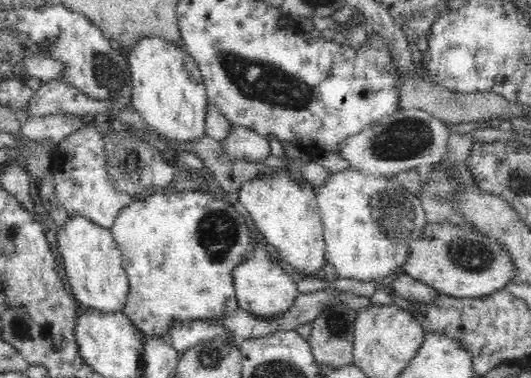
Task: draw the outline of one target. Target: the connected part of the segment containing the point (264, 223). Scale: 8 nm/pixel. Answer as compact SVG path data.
M270 174L248 180L237 194L240 204L250 213L262 238L278 248L282 262L308 276L314 276L324 268L327 252L323 238L323 221L317 193L310 184L292 180L287 174Z

